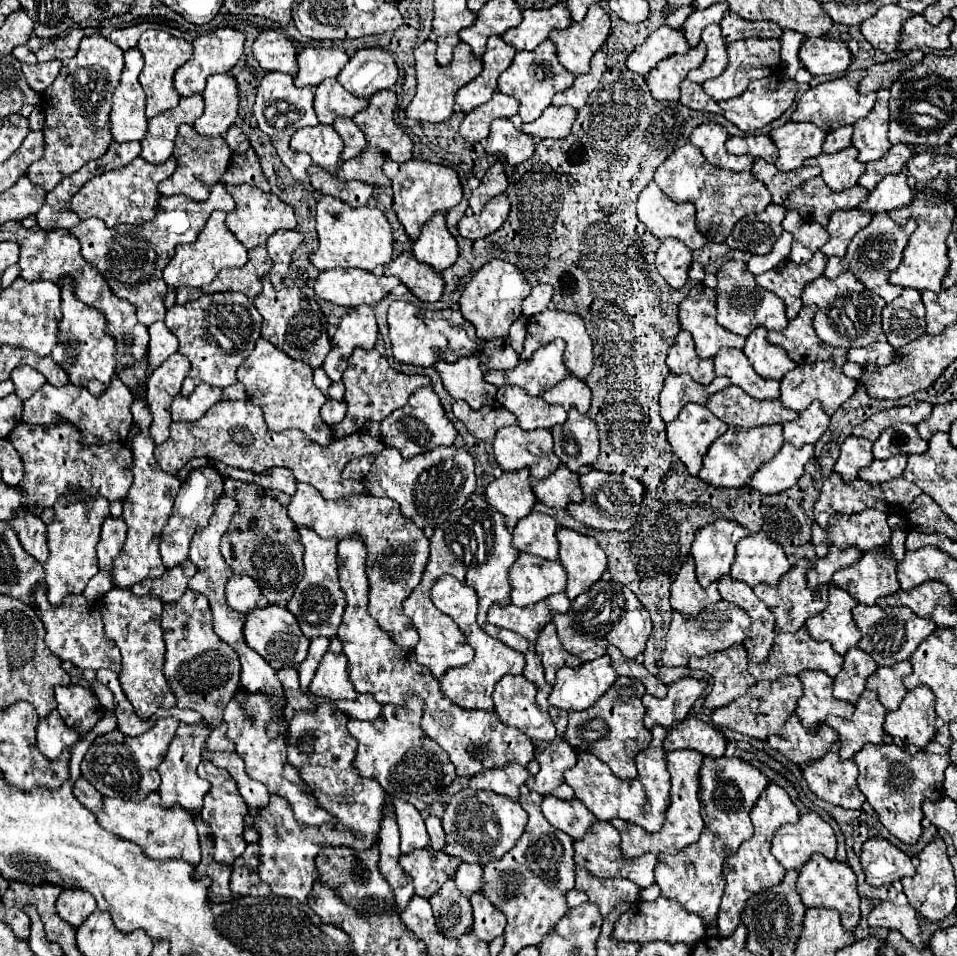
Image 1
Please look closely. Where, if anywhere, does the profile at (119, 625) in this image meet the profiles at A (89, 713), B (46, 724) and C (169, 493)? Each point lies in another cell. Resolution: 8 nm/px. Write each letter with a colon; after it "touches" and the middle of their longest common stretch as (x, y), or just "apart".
A: apart
B: apart
C: touches (121, 587)

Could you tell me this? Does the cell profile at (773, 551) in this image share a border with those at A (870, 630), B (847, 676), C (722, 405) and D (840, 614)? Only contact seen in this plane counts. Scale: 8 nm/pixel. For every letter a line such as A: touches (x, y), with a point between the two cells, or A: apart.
A: apart
B: apart
C: apart
D: apart

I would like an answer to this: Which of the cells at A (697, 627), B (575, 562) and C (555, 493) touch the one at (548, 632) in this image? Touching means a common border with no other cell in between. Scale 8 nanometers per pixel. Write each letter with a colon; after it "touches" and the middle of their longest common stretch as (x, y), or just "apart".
A: apart
B: apart
C: apart

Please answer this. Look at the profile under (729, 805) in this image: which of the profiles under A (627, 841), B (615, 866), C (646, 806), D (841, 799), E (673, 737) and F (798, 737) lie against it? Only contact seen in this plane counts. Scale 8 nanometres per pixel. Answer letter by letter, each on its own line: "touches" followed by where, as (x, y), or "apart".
A: touches (700, 815)
B: touches (653, 869)
C: apart
D: apart
E: touches (713, 756)
F: apart

